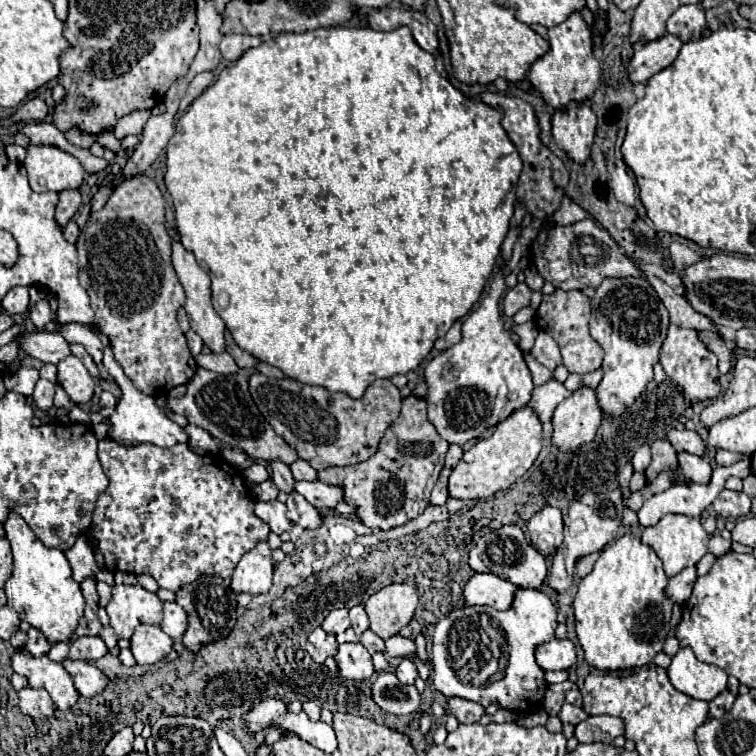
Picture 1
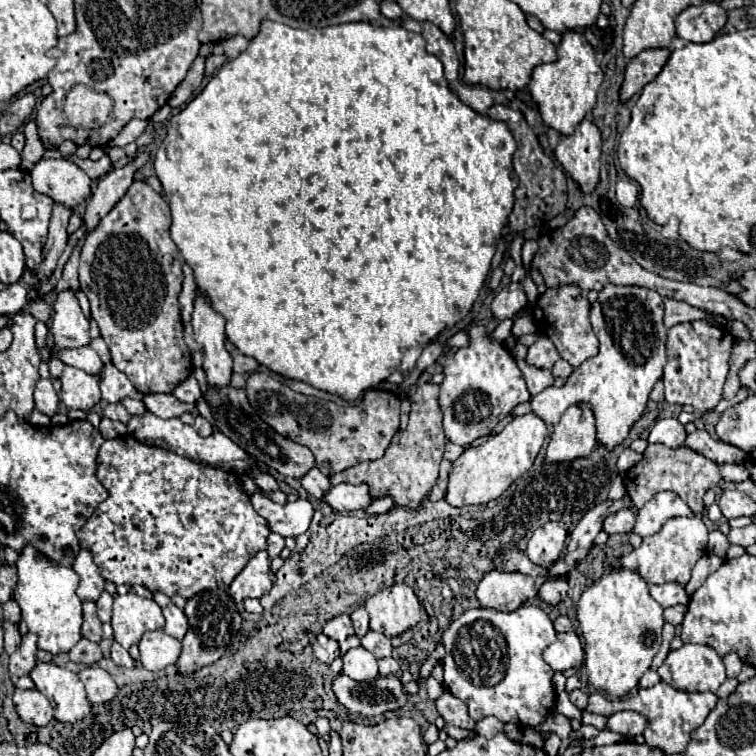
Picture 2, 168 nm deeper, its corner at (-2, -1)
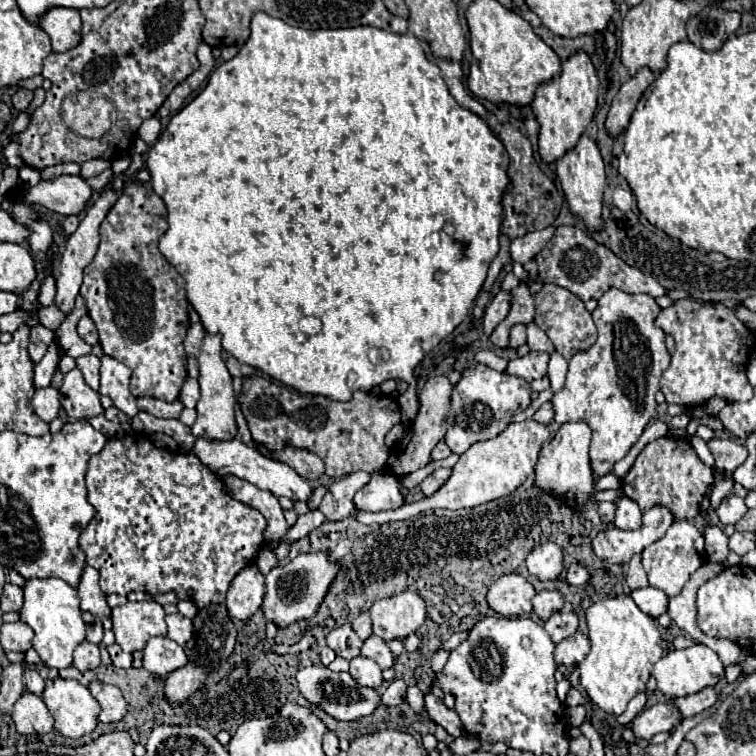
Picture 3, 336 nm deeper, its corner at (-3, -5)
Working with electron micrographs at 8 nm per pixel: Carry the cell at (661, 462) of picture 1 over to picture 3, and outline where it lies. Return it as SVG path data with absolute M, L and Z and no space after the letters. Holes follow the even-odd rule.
M661 437L639 453L635 465L621 481L621 491L625 497L633 499L641 511L647 511L659 503L667 507L675 519L693 519L699 515L699 503L711 483L713 471L697 457L687 439Z

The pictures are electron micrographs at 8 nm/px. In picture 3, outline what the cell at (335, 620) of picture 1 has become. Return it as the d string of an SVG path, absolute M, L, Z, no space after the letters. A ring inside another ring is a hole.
M343 625L343 627L337 627L333 629L329 635L327 635L327 645L333 649L333 651L341 651L345 647L361 647L363 641L359 641L357 633L351 629L351 625Z

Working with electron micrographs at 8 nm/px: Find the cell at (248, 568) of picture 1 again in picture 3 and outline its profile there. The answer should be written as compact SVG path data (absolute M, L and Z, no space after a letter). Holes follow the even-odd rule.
M247 565L237 577L231 581L227 591L227 611L233 619L249 619L263 603L265 593L265 577L257 569L257 565Z

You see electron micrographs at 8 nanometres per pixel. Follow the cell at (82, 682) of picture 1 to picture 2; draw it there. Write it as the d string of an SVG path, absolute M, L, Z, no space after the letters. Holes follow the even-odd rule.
M90 665L90 667L84 667L80 673L78 673L80 681L84 683L86 687L86 693L88 693L88 701L92 705L98 705L98 703L106 703L106 701L112 701L118 693L118 687L116 683L112 681L112 677L100 669L98 665Z

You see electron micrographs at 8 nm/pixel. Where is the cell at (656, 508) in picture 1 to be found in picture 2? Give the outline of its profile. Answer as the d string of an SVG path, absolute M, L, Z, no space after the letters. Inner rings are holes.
M670 491L664 493L656 493L640 511L636 517L636 525L634 525L634 533L640 537L648 537L654 535L662 529L662 525L670 519L670 517L692 517L694 513L688 509L688 505Z

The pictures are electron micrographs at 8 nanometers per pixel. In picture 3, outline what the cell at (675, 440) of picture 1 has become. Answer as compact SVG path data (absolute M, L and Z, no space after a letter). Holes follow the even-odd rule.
M711 439L709 443L709 449L715 457L715 463L719 469L727 471L727 473L733 473L739 465L745 463L747 459L747 447L741 443L741 441L735 441L735 439Z

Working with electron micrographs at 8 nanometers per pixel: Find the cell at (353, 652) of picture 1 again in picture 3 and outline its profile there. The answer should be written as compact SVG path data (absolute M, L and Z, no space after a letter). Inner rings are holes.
M355 657L351 659L351 669L349 669L351 677L359 683L359 685L365 685L365 687L381 687L383 683L383 677L381 677L381 669L379 665L373 661L373 659L367 659L367 657Z

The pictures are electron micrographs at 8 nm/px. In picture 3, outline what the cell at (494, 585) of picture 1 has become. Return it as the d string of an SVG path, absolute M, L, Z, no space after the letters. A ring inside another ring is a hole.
M509 573L501 575L489 587L487 603L495 613L503 617L513 617L513 615L531 613L533 595L535 587L525 577L521 577L519 573Z

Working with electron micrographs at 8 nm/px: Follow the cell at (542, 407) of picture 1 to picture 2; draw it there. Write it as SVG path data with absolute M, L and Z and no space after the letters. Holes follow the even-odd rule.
M606 285L592 305L592 327L600 341L598 355L578 365L562 387L544 389L532 397L532 411L556 425L570 405L586 403L596 419L596 441L604 449L614 449L628 437L630 427L642 417L654 383L666 365L666 327L662 323L664 299L644 287Z

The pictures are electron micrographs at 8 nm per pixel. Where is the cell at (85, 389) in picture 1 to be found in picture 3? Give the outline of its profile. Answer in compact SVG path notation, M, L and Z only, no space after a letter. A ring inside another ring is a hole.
M73 369L65 375L59 389L61 405L71 419L91 419L103 413L99 403L99 393L93 391L85 381L79 369Z

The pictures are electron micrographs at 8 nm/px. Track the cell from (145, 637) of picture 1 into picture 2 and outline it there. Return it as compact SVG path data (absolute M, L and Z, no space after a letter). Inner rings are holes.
M146 631L138 643L140 661L148 671L162 671L174 665L180 657L180 641L166 635L164 631Z

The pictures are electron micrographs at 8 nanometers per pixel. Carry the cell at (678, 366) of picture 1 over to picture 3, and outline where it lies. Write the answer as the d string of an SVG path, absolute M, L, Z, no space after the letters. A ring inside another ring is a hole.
M683 299L669 309L661 309L655 323L675 339L671 367L661 375L661 391L667 403L694 407L715 395L727 401L749 401L753 397L745 367L749 351L755 345L755 335L735 317L733 309L725 305L699 305Z

